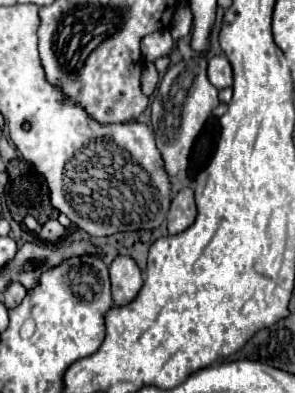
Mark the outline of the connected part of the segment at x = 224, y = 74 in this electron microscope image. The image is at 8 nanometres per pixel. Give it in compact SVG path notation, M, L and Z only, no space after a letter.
M225 55L211 57L211 59L209 59L209 65L207 65L207 77L209 77L211 85L217 87L217 89L223 89L223 87L231 87L231 85L233 85L231 63L227 61Z

